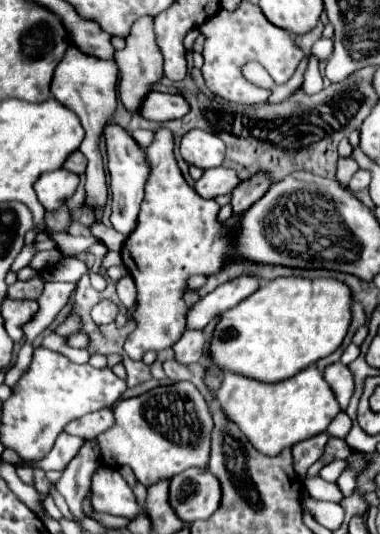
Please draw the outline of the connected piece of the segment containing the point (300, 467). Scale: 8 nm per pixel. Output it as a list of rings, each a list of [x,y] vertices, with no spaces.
[[[327,432],[319,433],[315,435],[313,439],[305,439],[301,443],[297,443],[295,447],[291,447],[293,451],[293,465],[295,465],[295,471],[301,479],[305,479],[305,473],[307,469],[323,455],[323,447],[327,443],[329,435]]]

